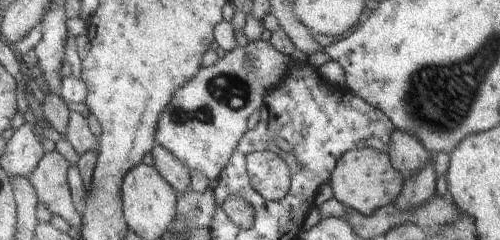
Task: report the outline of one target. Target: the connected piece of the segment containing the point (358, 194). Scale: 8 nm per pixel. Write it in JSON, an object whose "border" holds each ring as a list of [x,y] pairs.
{"border":[[[365,148],[346,152],[338,160],[329,184],[332,188],[333,198],[347,207],[371,216],[373,211],[389,206],[397,198],[403,181],[404,178],[401,178],[399,172],[390,164],[389,156],[377,152],[375,149]]]}

